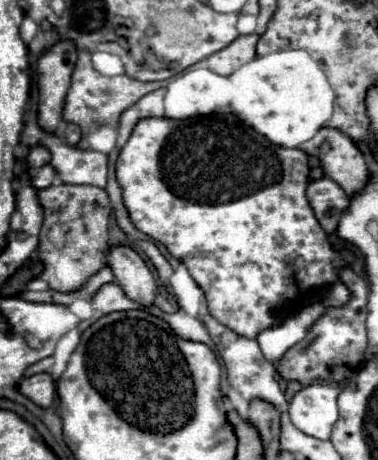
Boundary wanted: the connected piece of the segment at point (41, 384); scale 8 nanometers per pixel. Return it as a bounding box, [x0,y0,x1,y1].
[19,374,55,408]

